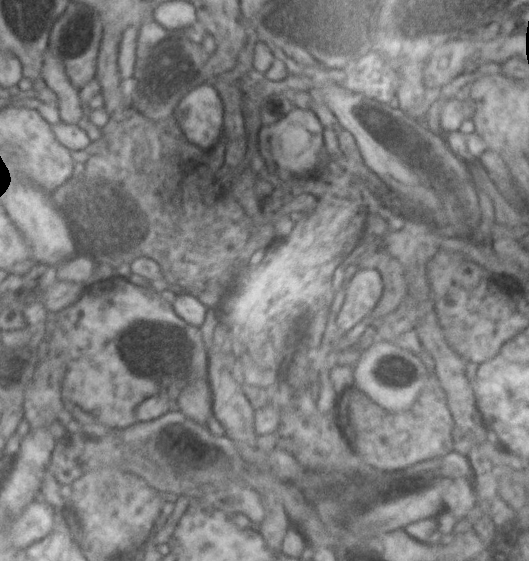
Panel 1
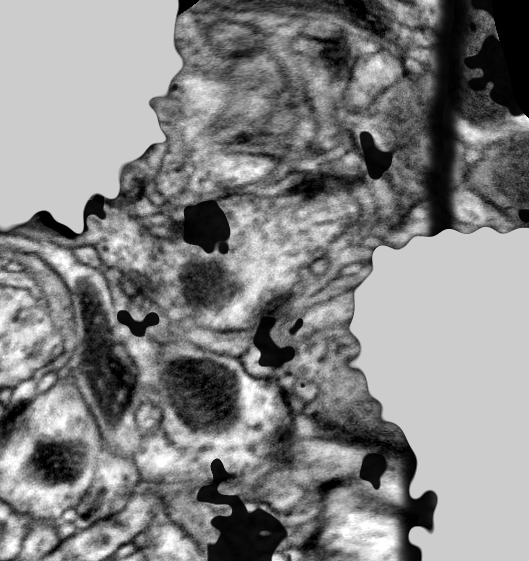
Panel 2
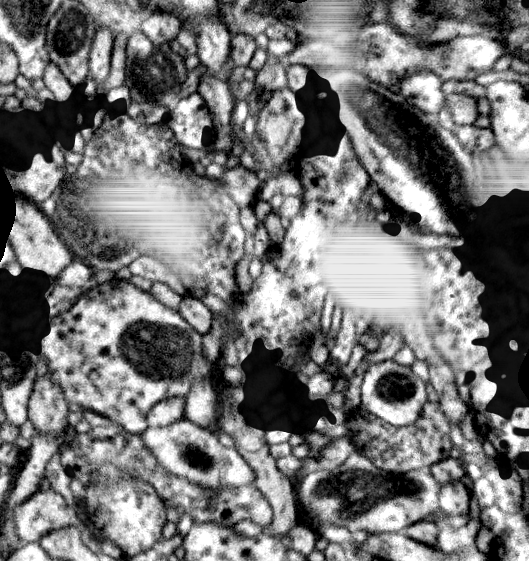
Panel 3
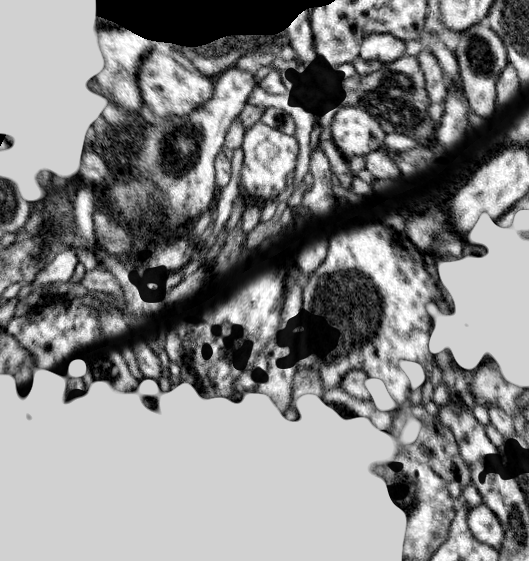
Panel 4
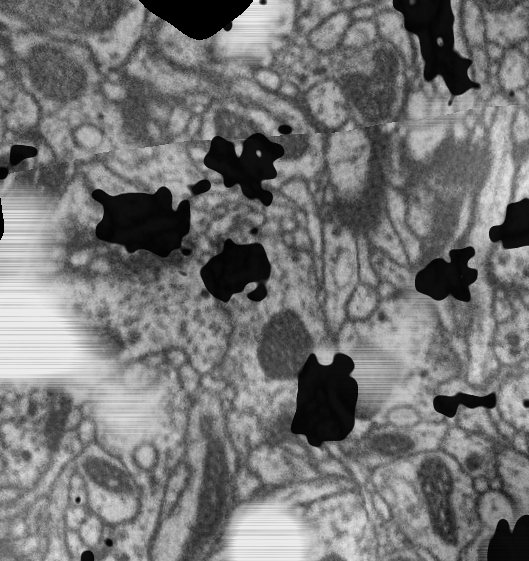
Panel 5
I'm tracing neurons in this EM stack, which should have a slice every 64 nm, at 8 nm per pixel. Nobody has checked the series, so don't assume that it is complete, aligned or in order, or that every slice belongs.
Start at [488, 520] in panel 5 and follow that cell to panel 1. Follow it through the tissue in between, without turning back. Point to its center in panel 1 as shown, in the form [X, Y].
[38, 521]

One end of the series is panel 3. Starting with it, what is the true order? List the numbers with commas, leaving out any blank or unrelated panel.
3, 1, 4, 2, 5

